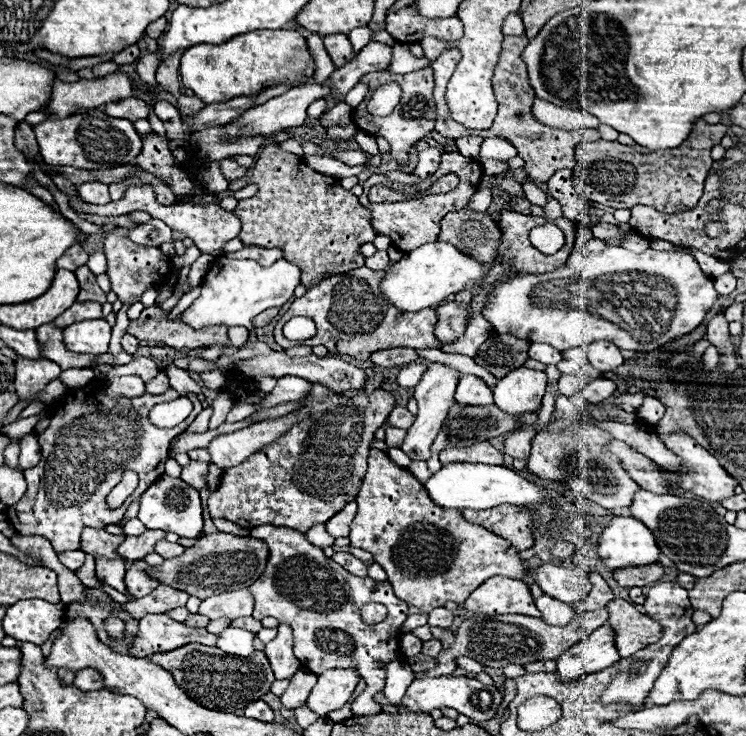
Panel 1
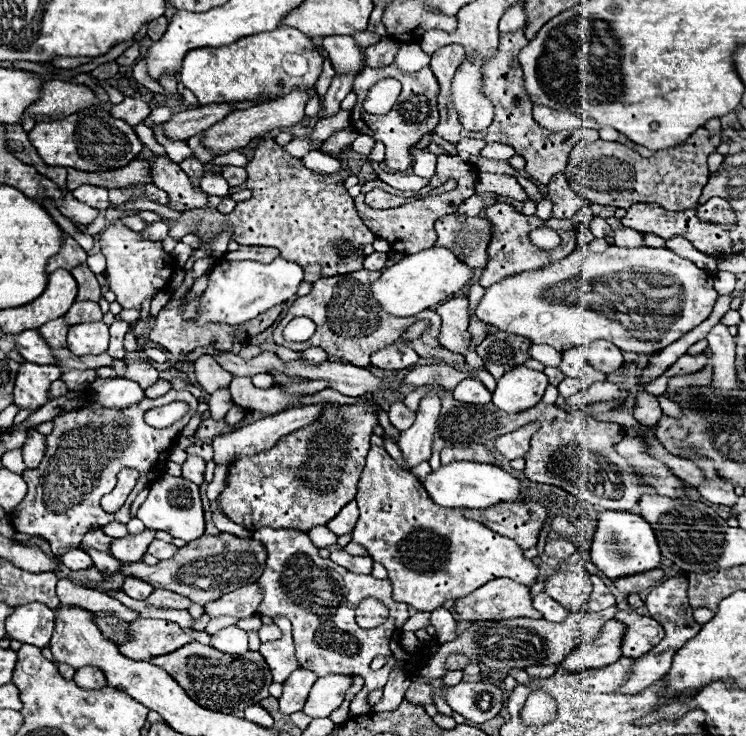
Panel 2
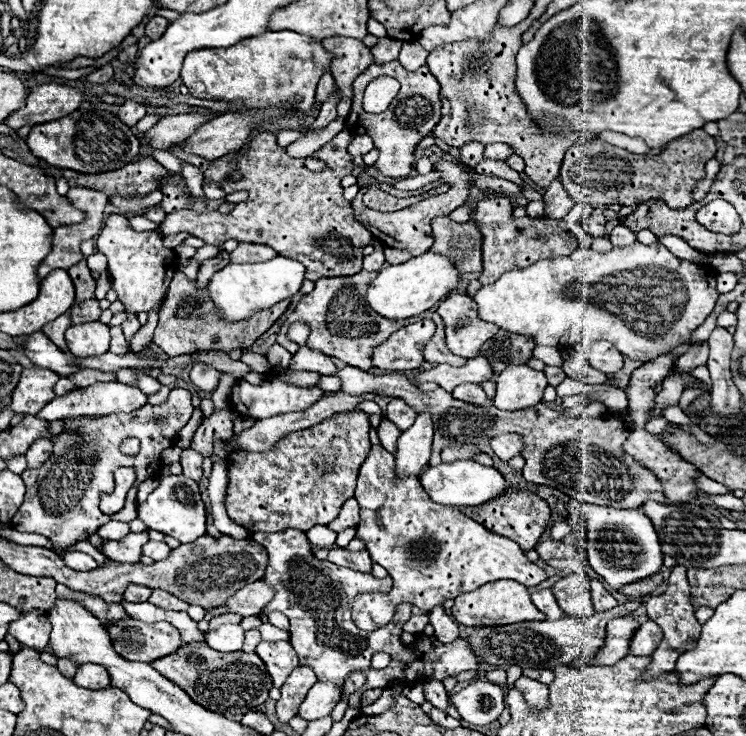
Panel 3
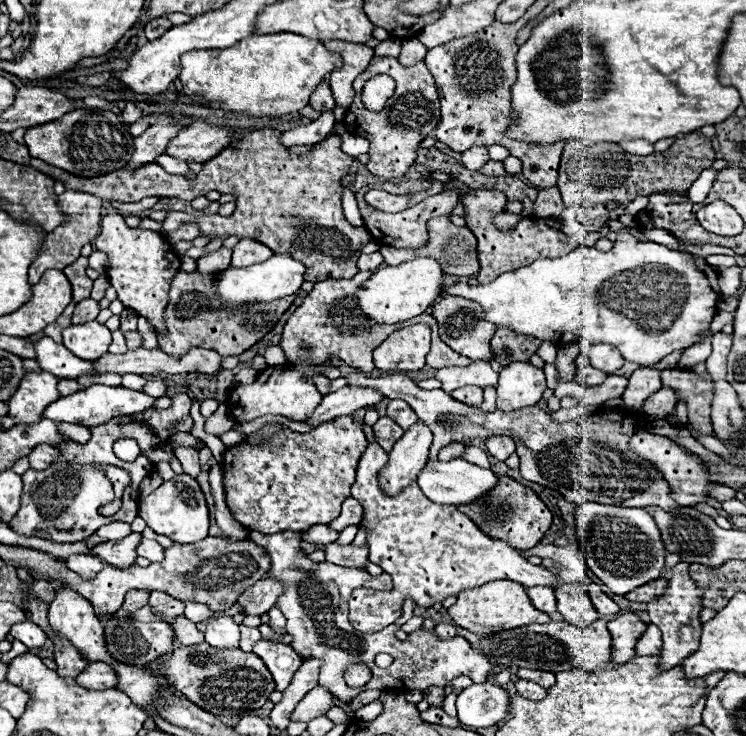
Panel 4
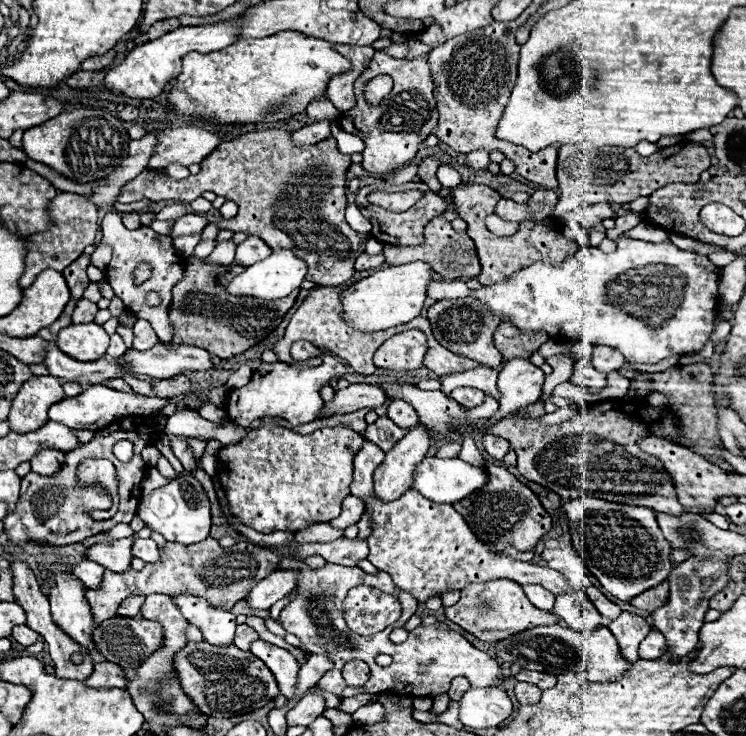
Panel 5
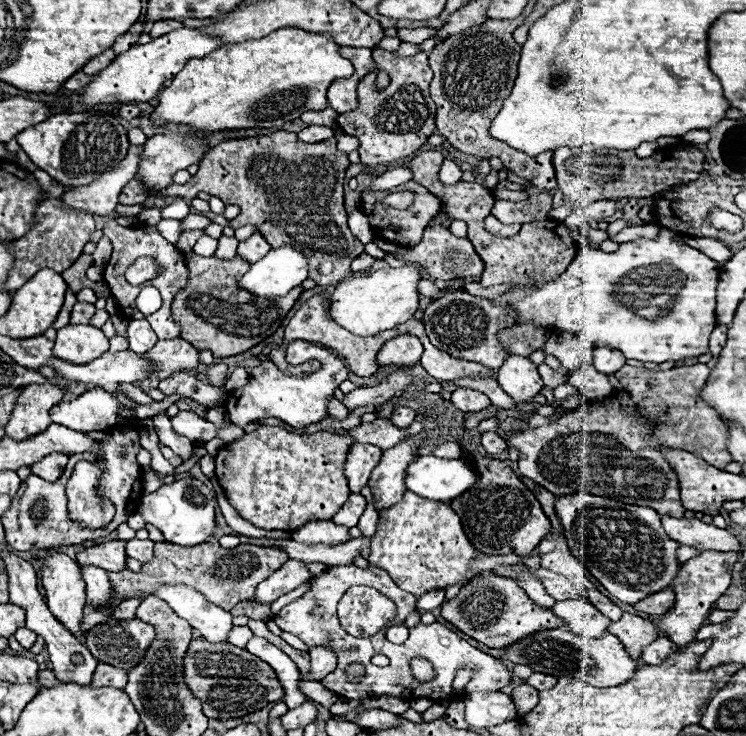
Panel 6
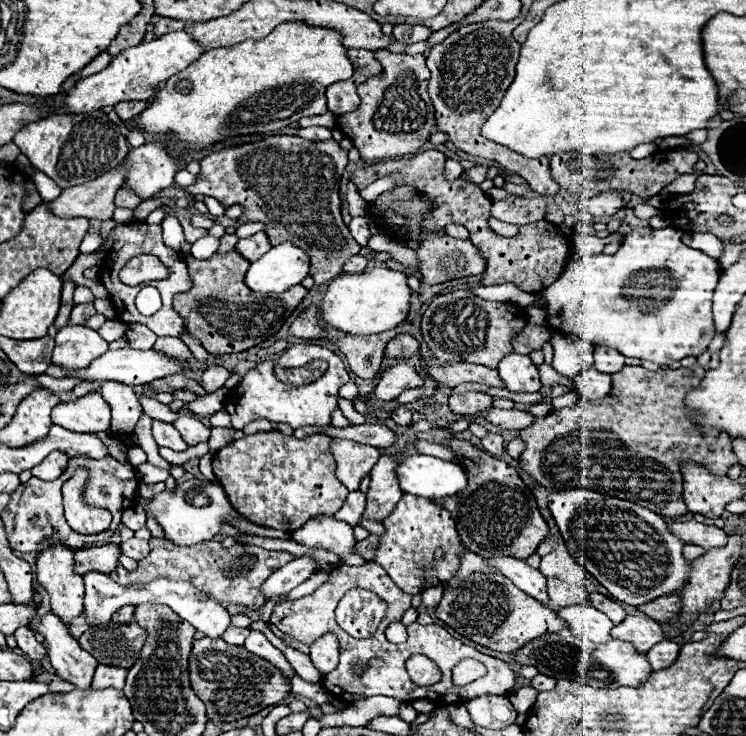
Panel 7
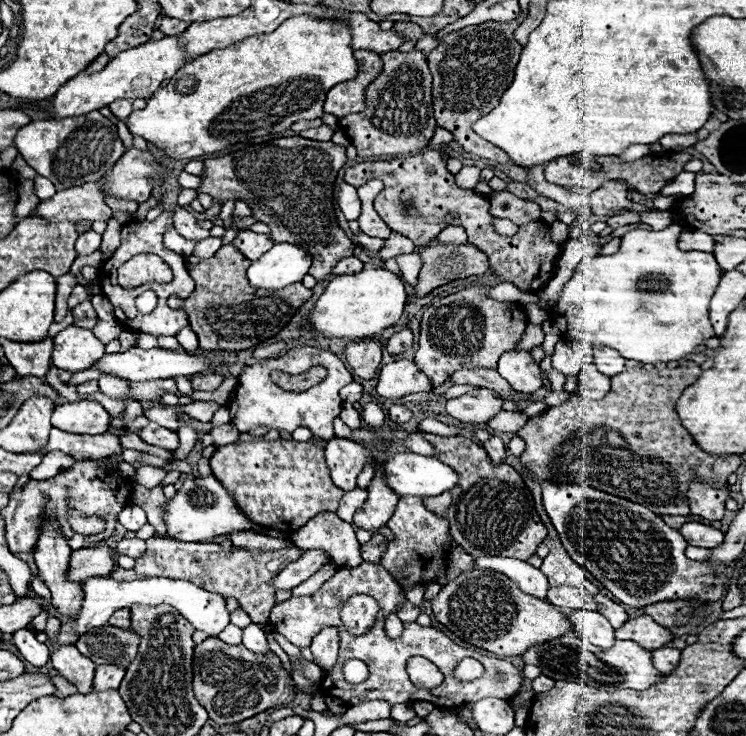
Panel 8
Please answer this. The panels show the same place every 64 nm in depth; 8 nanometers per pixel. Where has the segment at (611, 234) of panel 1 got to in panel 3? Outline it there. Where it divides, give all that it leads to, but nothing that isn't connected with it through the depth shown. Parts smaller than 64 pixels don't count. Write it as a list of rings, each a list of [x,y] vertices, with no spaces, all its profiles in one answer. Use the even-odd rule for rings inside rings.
[[[602,208],[592,210],[592,214],[586,218],[586,226],[592,236],[604,236],[604,224],[606,224],[606,216]]]

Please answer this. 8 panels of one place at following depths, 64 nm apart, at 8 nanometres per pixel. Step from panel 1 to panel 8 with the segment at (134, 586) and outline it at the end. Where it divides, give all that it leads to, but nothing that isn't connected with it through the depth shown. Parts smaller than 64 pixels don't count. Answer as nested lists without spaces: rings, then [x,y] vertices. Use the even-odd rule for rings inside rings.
[[[120,608],[118,612],[114,612],[108,620],[110,626],[116,626],[116,628],[128,628],[130,626],[130,610],[128,608]]]

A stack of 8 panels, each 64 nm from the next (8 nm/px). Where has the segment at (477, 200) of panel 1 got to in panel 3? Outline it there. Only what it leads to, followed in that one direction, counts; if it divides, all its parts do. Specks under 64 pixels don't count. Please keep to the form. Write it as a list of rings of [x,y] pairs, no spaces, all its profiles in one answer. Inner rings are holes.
[[[464,204],[461,207],[454,210],[449,215],[449,218],[458,223],[465,223],[471,219],[473,211],[474,211],[474,204]]]

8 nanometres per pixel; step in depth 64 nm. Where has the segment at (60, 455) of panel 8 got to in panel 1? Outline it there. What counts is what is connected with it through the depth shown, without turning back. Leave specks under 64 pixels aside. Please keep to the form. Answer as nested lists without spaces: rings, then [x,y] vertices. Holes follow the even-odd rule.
[[[26,434],[20,440],[20,468],[34,468],[40,462],[40,444],[38,444],[38,436],[36,434]]]

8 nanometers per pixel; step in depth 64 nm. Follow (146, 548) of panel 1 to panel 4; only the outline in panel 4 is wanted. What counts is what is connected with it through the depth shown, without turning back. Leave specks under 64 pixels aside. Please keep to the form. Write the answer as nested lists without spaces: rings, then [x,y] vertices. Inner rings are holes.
[[[134,532],[122,540],[116,542],[102,542],[98,546],[92,548],[92,556],[104,560],[106,564],[112,564],[114,568],[128,568],[136,562],[136,552],[134,548],[138,546],[138,540],[142,540],[142,536],[134,536]]]

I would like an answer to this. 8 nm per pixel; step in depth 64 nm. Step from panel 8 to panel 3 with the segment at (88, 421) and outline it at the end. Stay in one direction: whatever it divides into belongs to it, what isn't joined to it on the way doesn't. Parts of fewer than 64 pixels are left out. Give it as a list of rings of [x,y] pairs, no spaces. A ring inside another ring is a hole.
[[[96,382],[88,388],[80,388],[80,390],[72,390],[66,396],[56,396],[52,402],[48,402],[38,416],[42,416],[42,420],[74,420],[74,418],[98,418],[98,416],[110,416],[116,412],[134,412],[138,408],[142,408],[144,404],[148,404],[148,396],[142,394],[138,388],[126,386],[122,382]]]

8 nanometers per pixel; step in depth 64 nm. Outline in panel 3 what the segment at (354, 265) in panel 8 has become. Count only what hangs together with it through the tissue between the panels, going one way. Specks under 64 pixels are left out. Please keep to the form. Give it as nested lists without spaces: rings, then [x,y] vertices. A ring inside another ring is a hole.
[[[374,250],[370,256],[364,256],[364,262],[362,262],[362,268],[364,270],[380,270],[384,266],[384,254],[380,250]]]

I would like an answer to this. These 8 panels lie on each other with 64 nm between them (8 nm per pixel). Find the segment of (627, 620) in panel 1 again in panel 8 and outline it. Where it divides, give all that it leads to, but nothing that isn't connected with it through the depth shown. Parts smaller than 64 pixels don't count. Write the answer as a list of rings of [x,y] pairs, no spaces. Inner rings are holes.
[[[668,646],[658,648],[658,650],[652,652],[652,662],[658,668],[658,672],[662,672],[662,674],[674,672],[678,668],[678,664],[680,664],[680,650],[668,648]]]

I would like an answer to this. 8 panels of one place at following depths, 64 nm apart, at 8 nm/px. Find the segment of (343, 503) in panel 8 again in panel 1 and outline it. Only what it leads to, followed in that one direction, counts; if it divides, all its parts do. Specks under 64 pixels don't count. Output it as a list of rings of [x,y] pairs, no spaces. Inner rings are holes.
[[[356,502],[346,504],[336,516],[332,516],[332,520],[326,524],[326,530],[334,536],[334,538],[342,538],[350,534],[350,524],[356,518]]]

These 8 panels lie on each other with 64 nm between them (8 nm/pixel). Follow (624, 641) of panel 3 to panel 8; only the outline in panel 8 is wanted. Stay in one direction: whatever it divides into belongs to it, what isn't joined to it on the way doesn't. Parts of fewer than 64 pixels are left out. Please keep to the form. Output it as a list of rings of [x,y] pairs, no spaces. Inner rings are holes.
[[[638,616],[616,630],[616,640],[634,640],[642,644],[642,648],[656,650],[662,648],[664,644],[670,644],[674,636],[668,628],[662,628],[650,616]]]

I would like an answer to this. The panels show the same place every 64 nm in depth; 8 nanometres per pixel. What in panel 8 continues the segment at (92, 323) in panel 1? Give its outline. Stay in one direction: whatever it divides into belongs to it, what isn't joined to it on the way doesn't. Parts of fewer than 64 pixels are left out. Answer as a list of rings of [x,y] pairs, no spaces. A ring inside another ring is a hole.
[[[68,326],[54,336],[52,362],[60,370],[68,372],[88,370],[102,356],[104,344],[92,334],[92,330]]]

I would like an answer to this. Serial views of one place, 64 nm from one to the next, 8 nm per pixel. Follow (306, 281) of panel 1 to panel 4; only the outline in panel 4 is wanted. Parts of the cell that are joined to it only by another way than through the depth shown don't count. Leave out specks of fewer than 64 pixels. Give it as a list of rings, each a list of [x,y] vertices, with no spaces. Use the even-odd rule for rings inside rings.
[[[272,128],[248,132],[238,140],[238,144],[230,144],[218,156],[206,160],[204,168],[192,180],[184,176],[170,176],[158,164],[144,164],[132,174],[118,170],[90,180],[70,176],[68,172],[37,158],[30,160],[30,166],[54,180],[60,180],[66,190],[92,192],[104,200],[116,200],[116,190],[120,202],[138,202],[148,196],[194,200],[206,190],[234,194],[238,206],[232,216],[192,216],[188,212],[170,212],[164,220],[164,232],[170,234],[184,222],[196,222],[200,226],[200,234],[212,234],[212,238],[252,238],[280,254],[290,254],[300,234],[300,246],[294,246],[294,258],[306,264],[310,282],[348,280],[358,272],[356,260],[362,254],[362,248],[372,240],[366,228],[350,226],[342,214],[342,178],[350,172],[354,158],[340,150],[340,136],[328,136],[304,156],[290,154],[290,150],[280,142],[280,136],[282,132]]]

